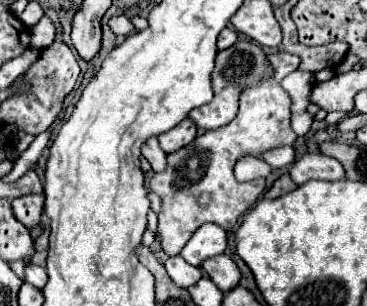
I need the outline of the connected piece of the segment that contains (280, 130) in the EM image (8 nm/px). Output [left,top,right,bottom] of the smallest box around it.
[149,52,301,256]

